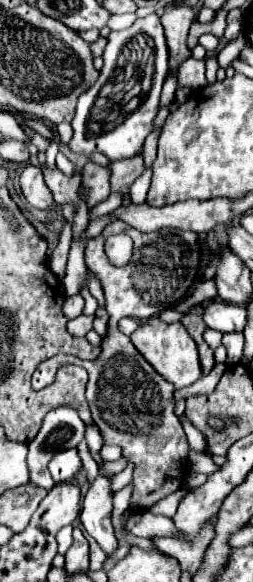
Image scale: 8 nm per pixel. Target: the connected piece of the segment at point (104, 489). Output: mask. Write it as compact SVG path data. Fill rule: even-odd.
M98 476L84 498L80 520L86 528L86 532L100 544L100 548L104 550L106 556L112 556L120 546L120 542L114 536L110 512L112 512L110 482L108 482L108 478Z

